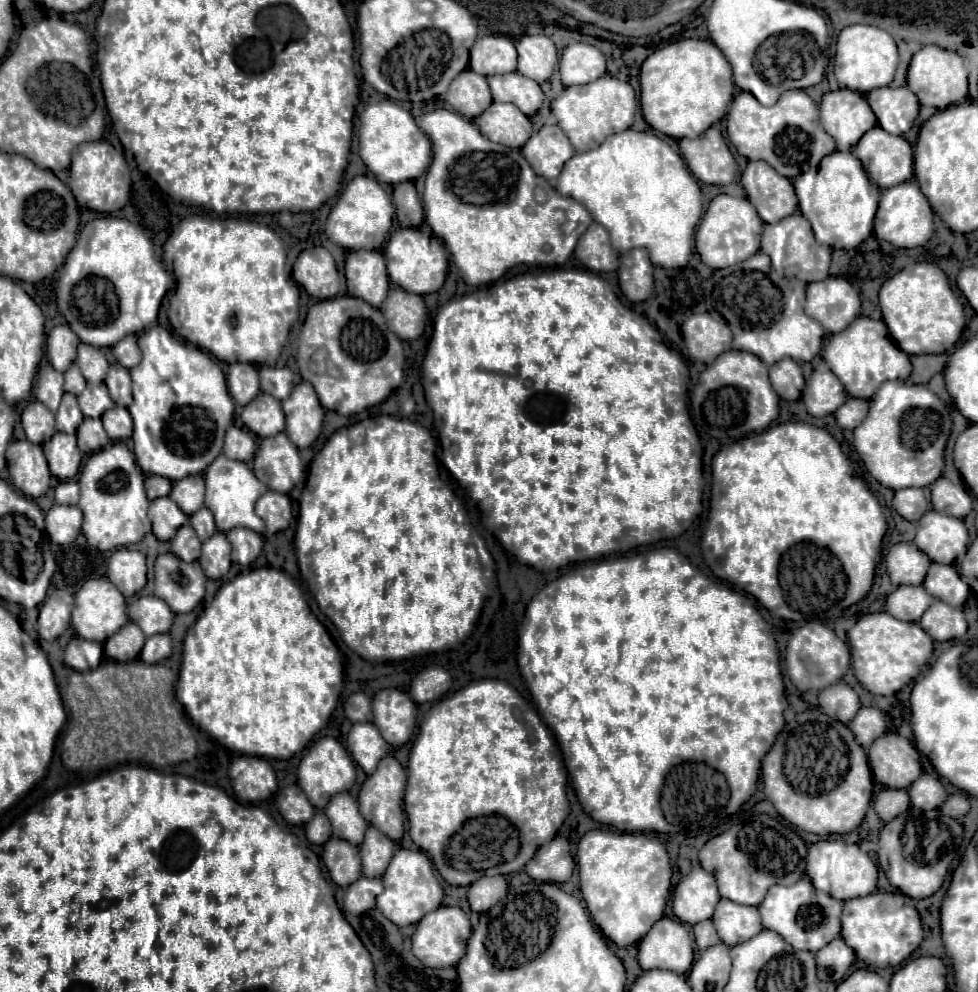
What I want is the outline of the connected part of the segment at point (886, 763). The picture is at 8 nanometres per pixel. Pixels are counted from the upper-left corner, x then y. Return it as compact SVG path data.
M888 732L874 740L868 750L868 762L874 778L888 788L908 788L920 774L920 754L910 740Z

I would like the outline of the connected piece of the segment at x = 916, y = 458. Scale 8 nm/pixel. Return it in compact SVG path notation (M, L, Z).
M884 382L870 400L870 412L854 430L854 446L868 472L886 488L924 488L934 484L944 468L944 448L950 436L948 406L922 384Z

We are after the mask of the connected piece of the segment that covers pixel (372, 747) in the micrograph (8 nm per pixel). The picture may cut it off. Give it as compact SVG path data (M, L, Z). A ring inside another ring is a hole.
M358 722L348 734L348 750L366 774L376 770L376 764L390 752L390 744L378 734L372 722Z

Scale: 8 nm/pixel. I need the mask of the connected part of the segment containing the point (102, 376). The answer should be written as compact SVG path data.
M80 344L76 362L78 362L78 368L82 370L82 376L86 378L86 382L98 384L98 382L106 380L106 370L110 364L108 364L108 360L100 348Z

